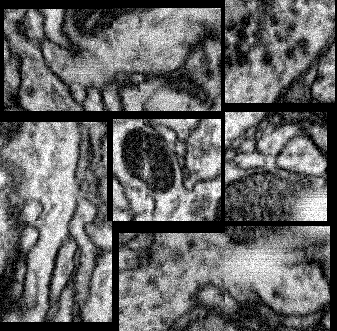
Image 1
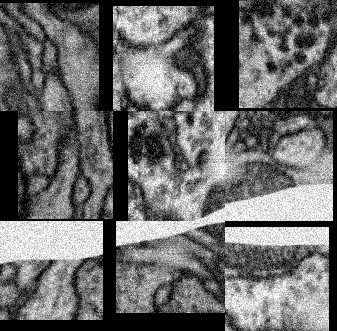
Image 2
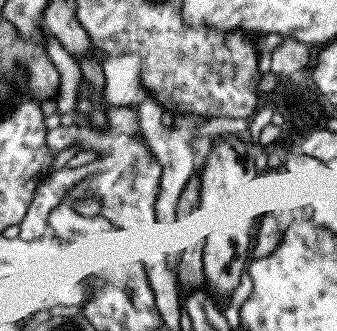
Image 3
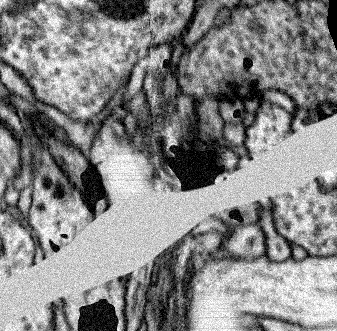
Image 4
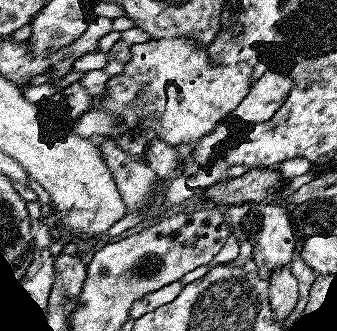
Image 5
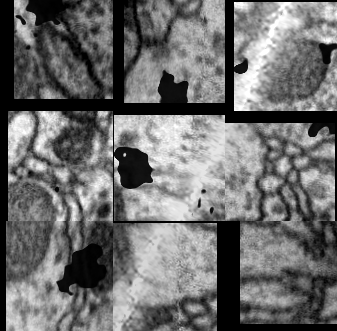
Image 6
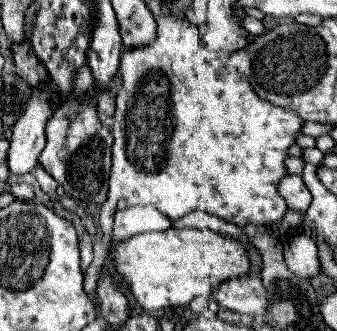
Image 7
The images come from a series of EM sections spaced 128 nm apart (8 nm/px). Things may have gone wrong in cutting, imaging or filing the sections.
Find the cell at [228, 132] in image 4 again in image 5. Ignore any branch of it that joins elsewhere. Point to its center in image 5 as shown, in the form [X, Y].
[121, 52]

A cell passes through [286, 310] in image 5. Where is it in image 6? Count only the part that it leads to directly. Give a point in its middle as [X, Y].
[14, 146]

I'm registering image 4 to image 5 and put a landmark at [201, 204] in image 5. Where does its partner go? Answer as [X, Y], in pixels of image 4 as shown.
[75, 183]

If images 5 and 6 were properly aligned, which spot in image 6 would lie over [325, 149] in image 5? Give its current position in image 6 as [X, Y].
[72, 17]

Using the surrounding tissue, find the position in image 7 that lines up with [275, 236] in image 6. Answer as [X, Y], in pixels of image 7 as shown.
[279, 248]

